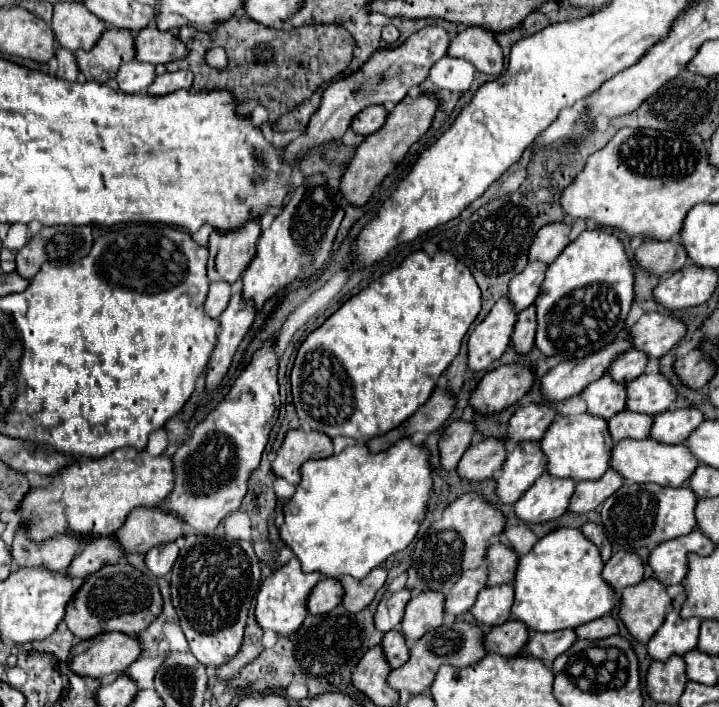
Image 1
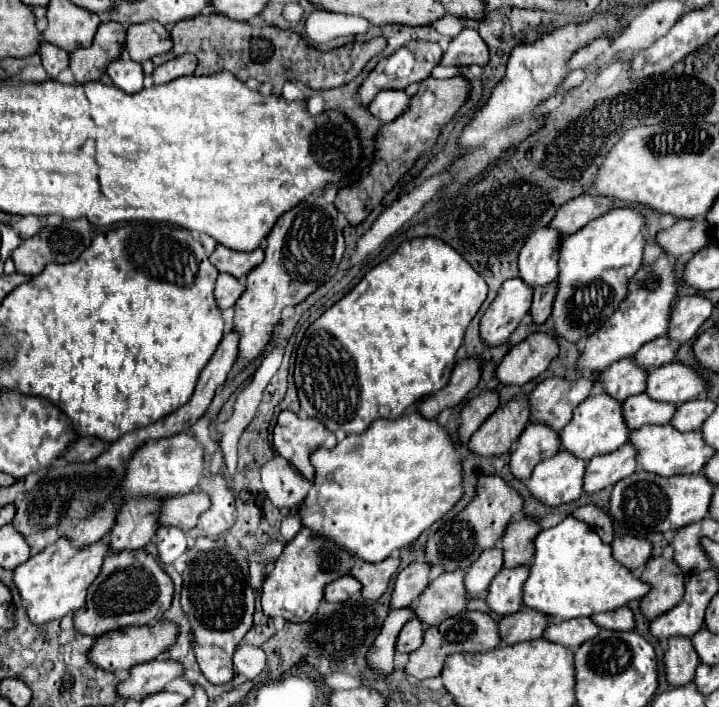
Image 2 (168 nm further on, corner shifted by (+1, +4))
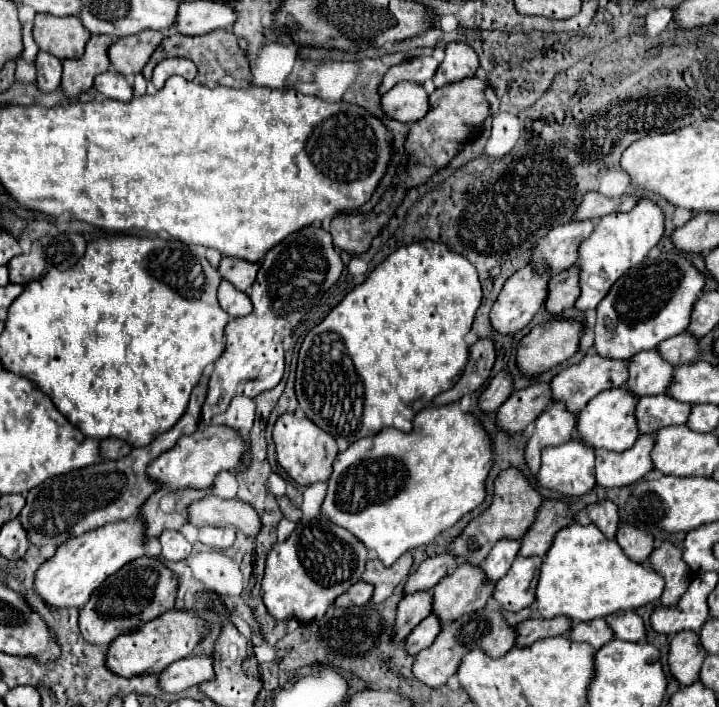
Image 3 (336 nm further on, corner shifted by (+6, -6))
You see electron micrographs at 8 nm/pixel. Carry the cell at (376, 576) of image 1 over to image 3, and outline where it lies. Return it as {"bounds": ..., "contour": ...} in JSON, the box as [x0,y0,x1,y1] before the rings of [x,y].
{"bounds":[362,552,414,602],"contour":[[[406,552],[402,558],[398,558],[394,566],[384,566],[378,558],[370,560],[366,564],[366,572],[362,574],[362,580],[374,584],[372,602],[384,602],[394,592],[394,588],[410,574],[412,562],[414,562],[412,552]]]}

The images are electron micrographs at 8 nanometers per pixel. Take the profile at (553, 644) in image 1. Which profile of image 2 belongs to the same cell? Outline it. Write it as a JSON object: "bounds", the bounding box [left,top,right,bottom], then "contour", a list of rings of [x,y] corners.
{"bounds":[543,620,599,648],"contour":[[[567,620],[567,624],[549,624],[543,638],[553,644],[563,644],[567,648],[577,648],[583,640],[589,640],[599,632],[599,626],[591,624],[591,620]]]}

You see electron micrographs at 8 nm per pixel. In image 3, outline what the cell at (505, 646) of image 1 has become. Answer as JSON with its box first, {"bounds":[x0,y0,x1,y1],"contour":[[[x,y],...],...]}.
{"bounds":[516,618,572,646],"contour":[[[530,618],[522,624],[516,626],[518,630],[518,646],[530,646],[540,638],[550,638],[550,636],[562,636],[570,630],[572,620],[570,618]]]}

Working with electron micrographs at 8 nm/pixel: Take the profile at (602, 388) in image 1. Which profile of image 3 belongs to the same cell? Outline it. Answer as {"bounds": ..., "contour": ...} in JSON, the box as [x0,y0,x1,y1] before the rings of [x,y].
{"bounds":[626,348,676,398],"contour":[[[656,348],[644,350],[642,354],[630,358],[630,378],[626,388],[632,390],[638,398],[664,394],[672,384],[674,370],[676,366],[666,362]]]}

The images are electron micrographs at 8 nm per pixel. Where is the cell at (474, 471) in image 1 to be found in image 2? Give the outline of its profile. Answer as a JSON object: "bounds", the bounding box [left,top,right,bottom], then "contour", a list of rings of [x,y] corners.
{"bounds":[467,396,529,458],"contour":[[[527,396],[513,398],[509,404],[493,412],[493,416],[485,420],[485,424],[481,424],[481,428],[471,436],[467,446],[473,454],[485,458],[501,456],[511,450],[527,422],[529,422]]]}

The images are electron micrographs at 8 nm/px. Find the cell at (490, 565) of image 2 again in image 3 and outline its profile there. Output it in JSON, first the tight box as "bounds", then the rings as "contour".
{"bounds":[480,538,520,582],"contour":[[[502,538],[494,544],[494,548],[490,550],[490,554],[486,556],[486,560],[480,564],[482,570],[486,572],[486,578],[490,582],[498,582],[512,566],[516,554],[520,550],[520,542],[514,538]]]}

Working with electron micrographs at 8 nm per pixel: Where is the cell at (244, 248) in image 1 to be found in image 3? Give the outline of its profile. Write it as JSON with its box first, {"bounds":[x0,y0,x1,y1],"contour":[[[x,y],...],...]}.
{"bounds":[220,256,260,292],"contour":[[[224,256],[220,262],[220,274],[228,280],[234,282],[234,286],[242,292],[250,290],[250,286],[256,280],[256,272],[258,272],[260,264],[258,262],[246,262],[242,258],[228,258]]]}

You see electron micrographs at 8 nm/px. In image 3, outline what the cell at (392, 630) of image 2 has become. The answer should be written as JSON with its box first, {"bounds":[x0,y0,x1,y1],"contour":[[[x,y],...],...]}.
{"bounds":[394,590,432,642],"contour":[[[432,590],[412,592],[402,598],[402,602],[398,604],[398,618],[394,630],[394,638],[398,642],[402,642],[402,638],[406,638],[414,630],[414,626],[418,626],[432,612],[432,600]]]}

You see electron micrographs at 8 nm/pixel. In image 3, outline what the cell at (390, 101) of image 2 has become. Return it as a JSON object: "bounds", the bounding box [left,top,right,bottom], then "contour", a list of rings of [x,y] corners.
{"bounds":[382,82,428,122],"contour":[[[398,82],[390,92],[382,96],[382,106],[386,116],[400,122],[416,122],[428,112],[428,94],[422,84]]]}

